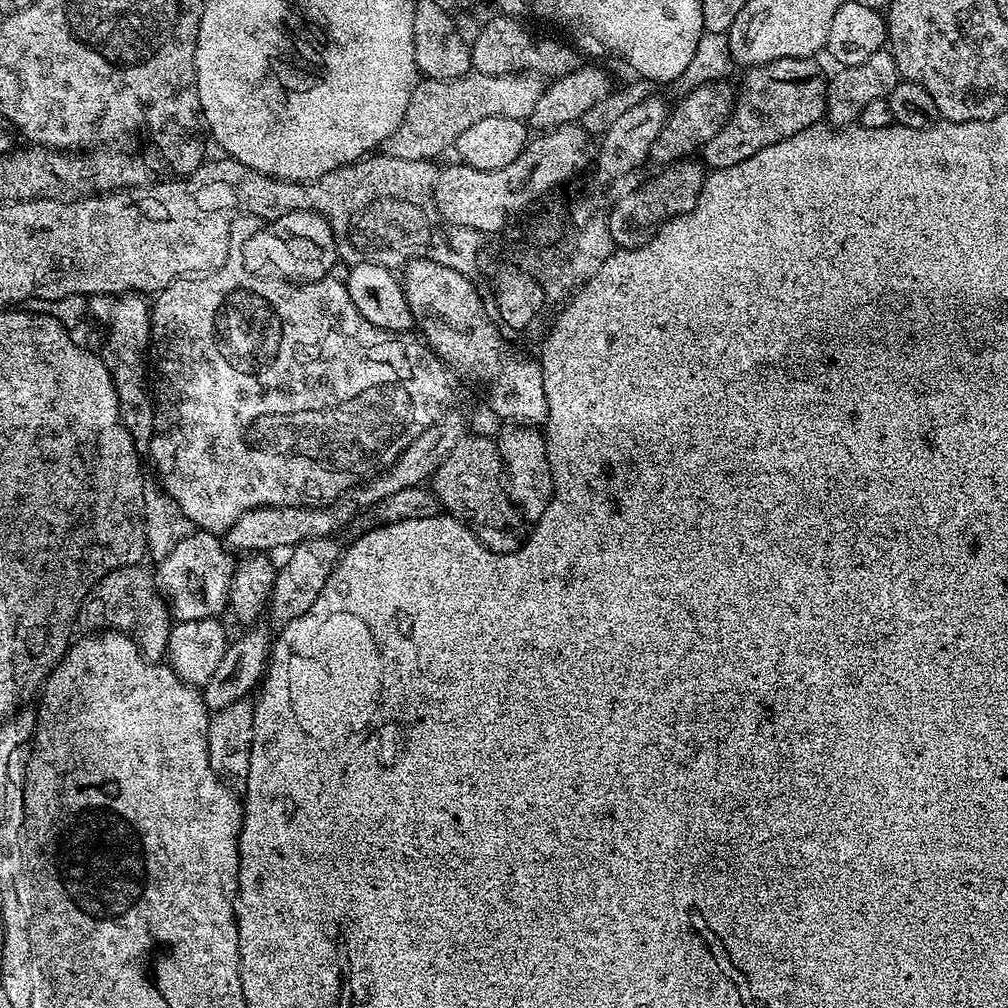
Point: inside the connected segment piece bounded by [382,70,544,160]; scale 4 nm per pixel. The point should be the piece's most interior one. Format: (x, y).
(440, 111)

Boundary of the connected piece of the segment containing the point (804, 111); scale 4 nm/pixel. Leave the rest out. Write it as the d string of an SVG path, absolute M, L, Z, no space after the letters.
M807 59L775 60L772 64L747 69L743 74L745 76L740 84L740 93L734 96L732 115L724 128L718 130L718 134L714 134L714 138L710 138L710 142L703 146L702 160L709 169L738 166L738 162L746 162L746 158L766 150L766 146L774 146L802 130L817 127L825 119L828 80L824 76L816 76L815 66Z

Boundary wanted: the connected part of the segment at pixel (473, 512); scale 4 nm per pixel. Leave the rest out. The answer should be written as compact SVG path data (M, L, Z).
M469 435L458 442L450 456L442 462L435 472L435 493L440 497L441 506L447 515L460 520L467 531L479 540L489 552L500 552L505 556L511 552L519 552L526 539L526 521L512 503L508 489L503 483L496 481L498 460L488 448L484 448L484 440L480 436Z

